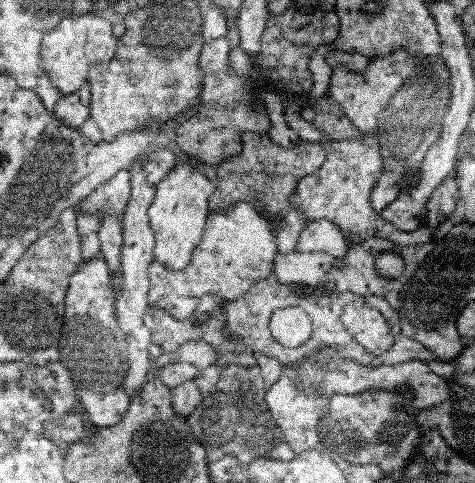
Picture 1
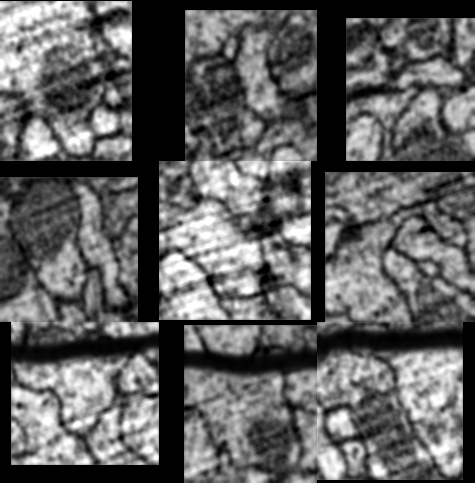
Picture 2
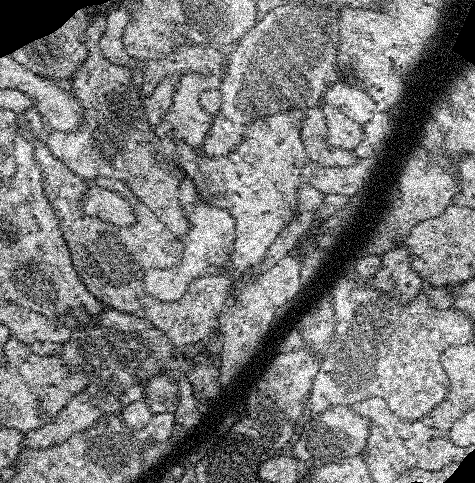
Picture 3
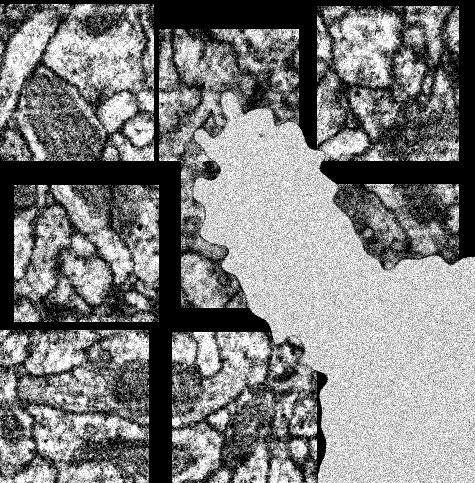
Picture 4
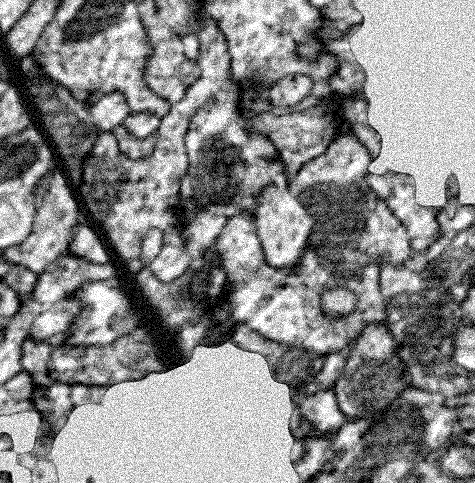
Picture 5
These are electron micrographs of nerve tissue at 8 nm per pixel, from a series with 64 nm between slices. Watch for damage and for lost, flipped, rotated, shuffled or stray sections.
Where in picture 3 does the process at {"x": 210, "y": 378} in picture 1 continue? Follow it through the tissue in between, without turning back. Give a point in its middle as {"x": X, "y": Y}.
{"x": 134, "y": 394}

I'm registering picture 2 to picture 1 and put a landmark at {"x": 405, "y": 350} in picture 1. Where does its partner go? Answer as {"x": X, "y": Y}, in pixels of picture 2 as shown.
{"x": 388, "y": 109}

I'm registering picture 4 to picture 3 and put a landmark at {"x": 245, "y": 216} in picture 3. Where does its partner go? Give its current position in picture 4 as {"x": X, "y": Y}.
{"x": 194, "y": 233}

